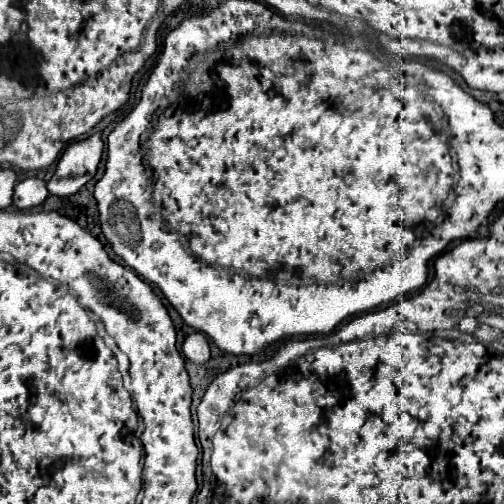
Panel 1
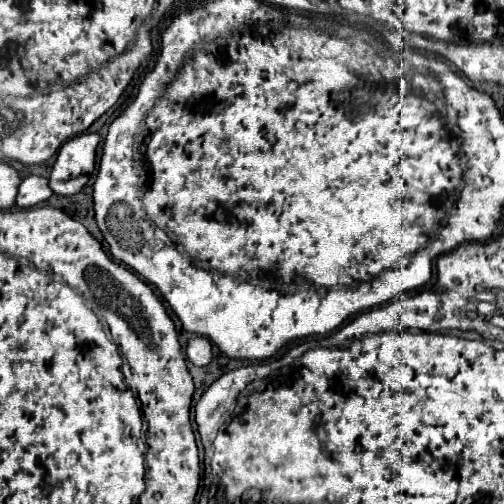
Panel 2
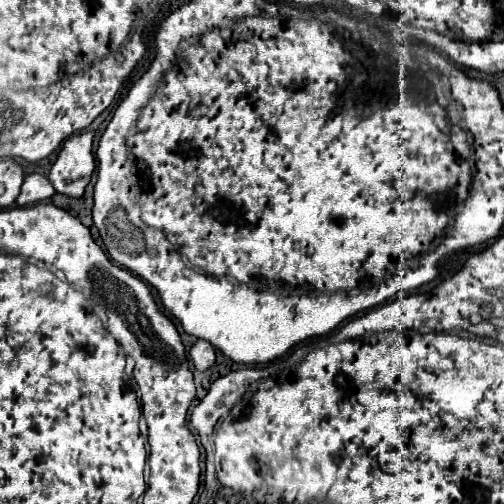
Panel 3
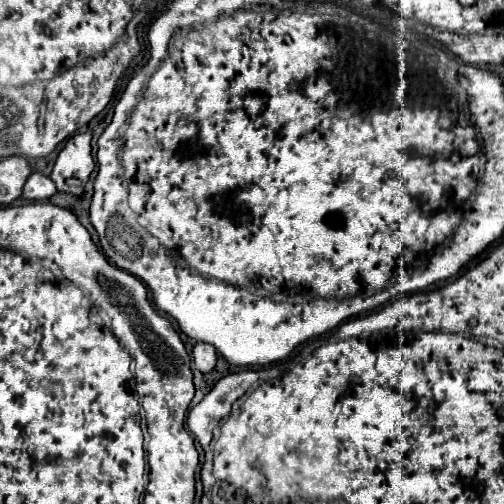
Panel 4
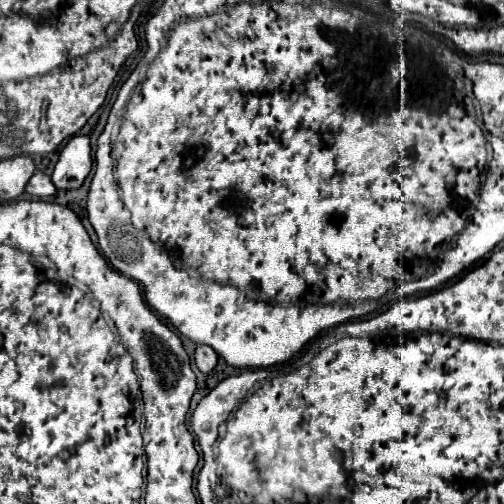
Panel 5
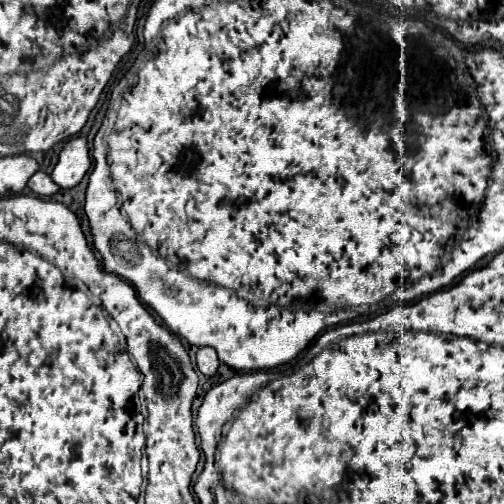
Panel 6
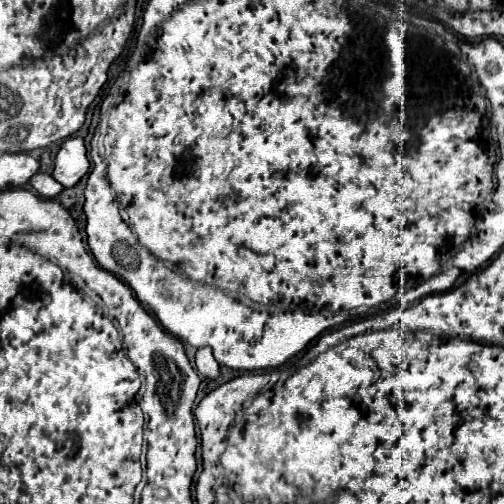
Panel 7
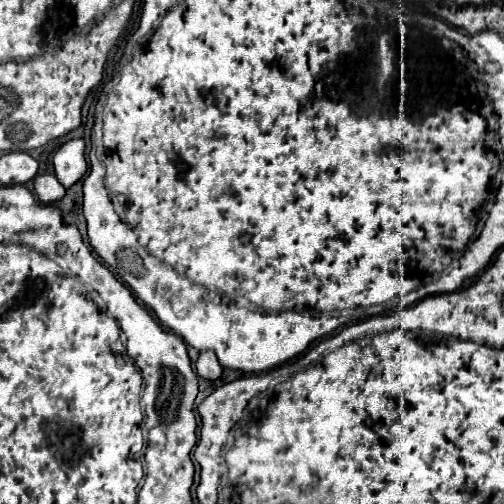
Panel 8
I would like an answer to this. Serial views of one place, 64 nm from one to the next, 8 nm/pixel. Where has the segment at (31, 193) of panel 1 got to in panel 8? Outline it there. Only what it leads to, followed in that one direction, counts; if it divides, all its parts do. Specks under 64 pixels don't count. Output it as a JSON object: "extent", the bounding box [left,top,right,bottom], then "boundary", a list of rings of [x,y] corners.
{"extent":[34,174,66,204],"boundary":[[[38,174],[34,178],[34,190],[36,190],[40,202],[44,202],[44,204],[58,202],[66,194],[64,186],[56,180],[54,174]]]}

